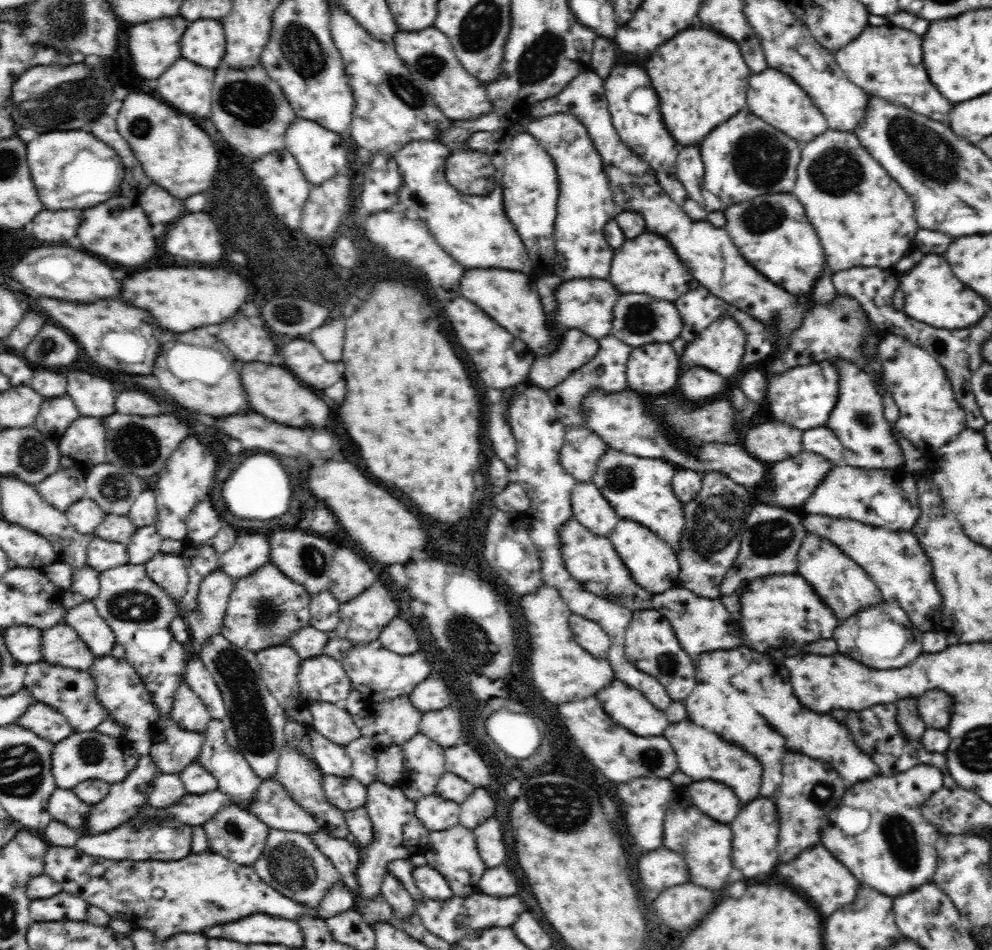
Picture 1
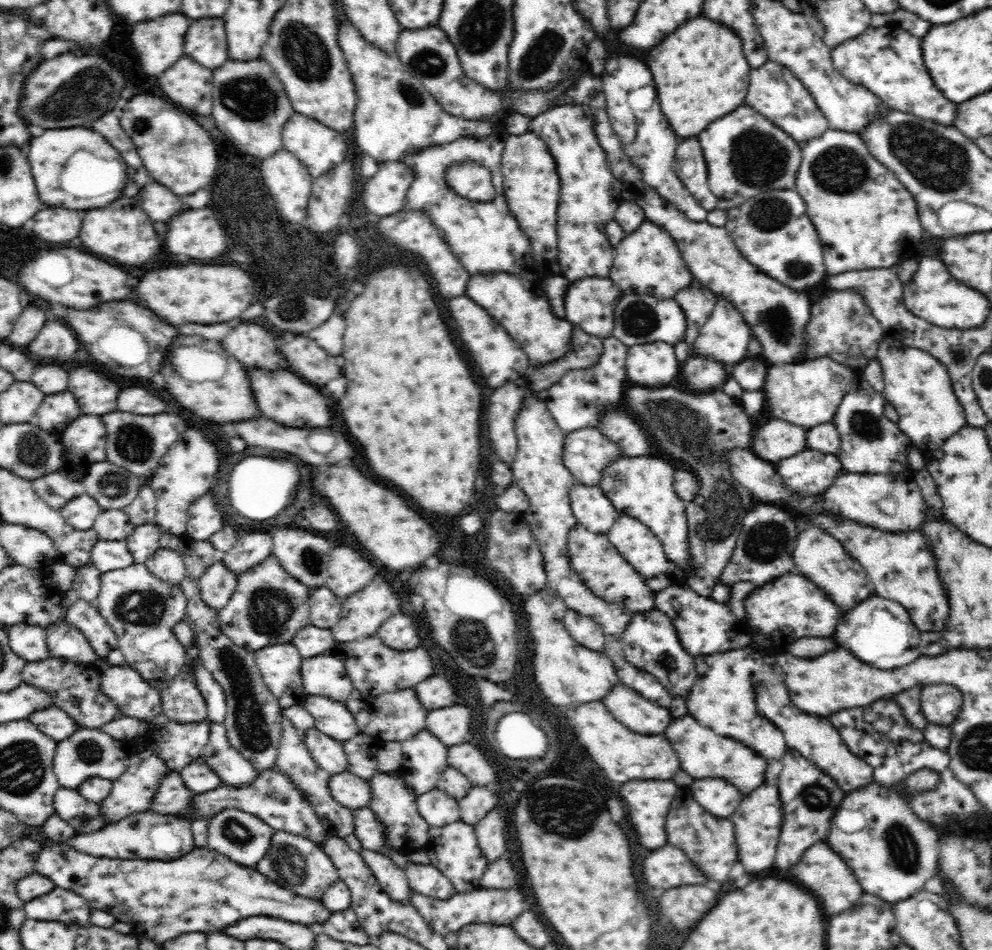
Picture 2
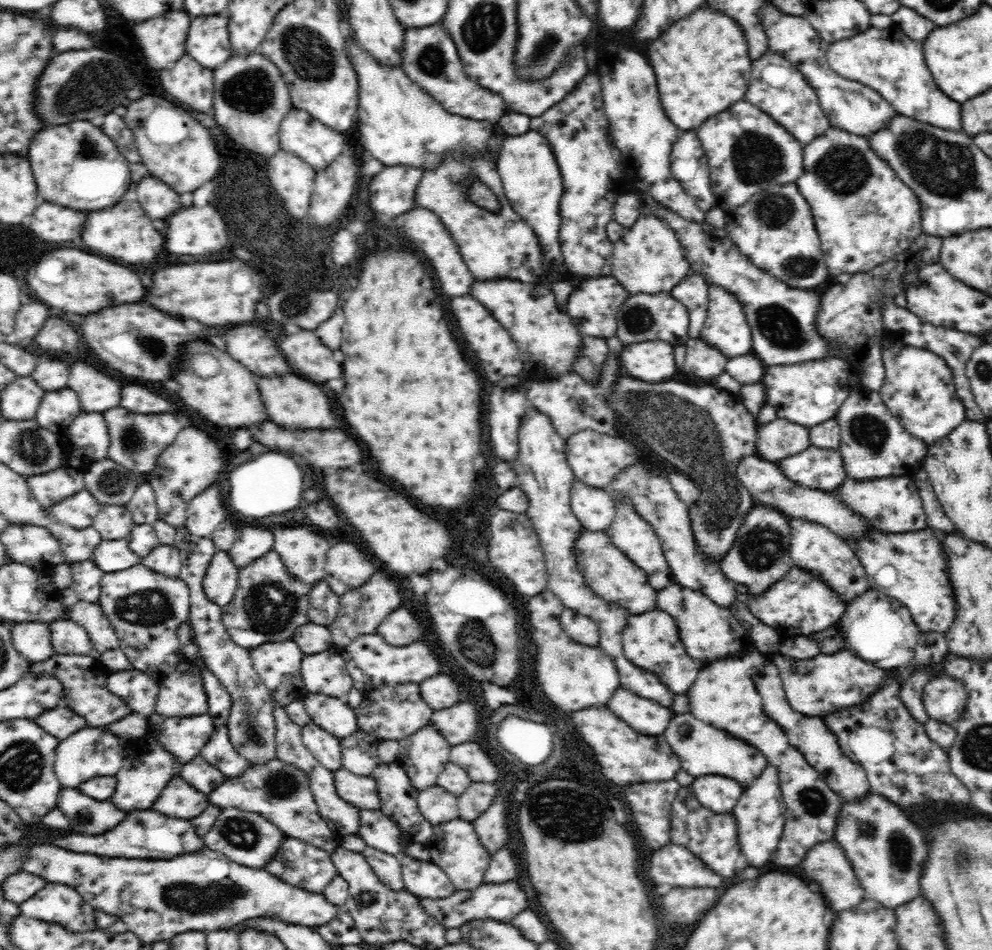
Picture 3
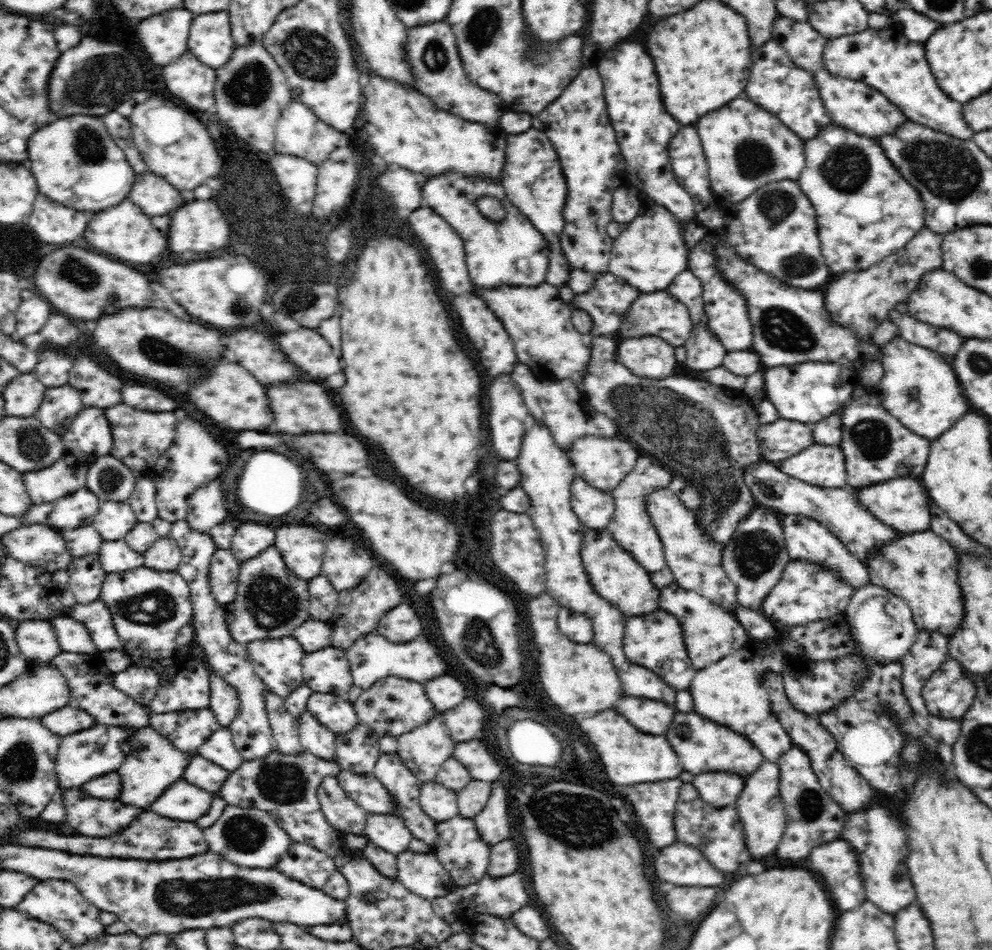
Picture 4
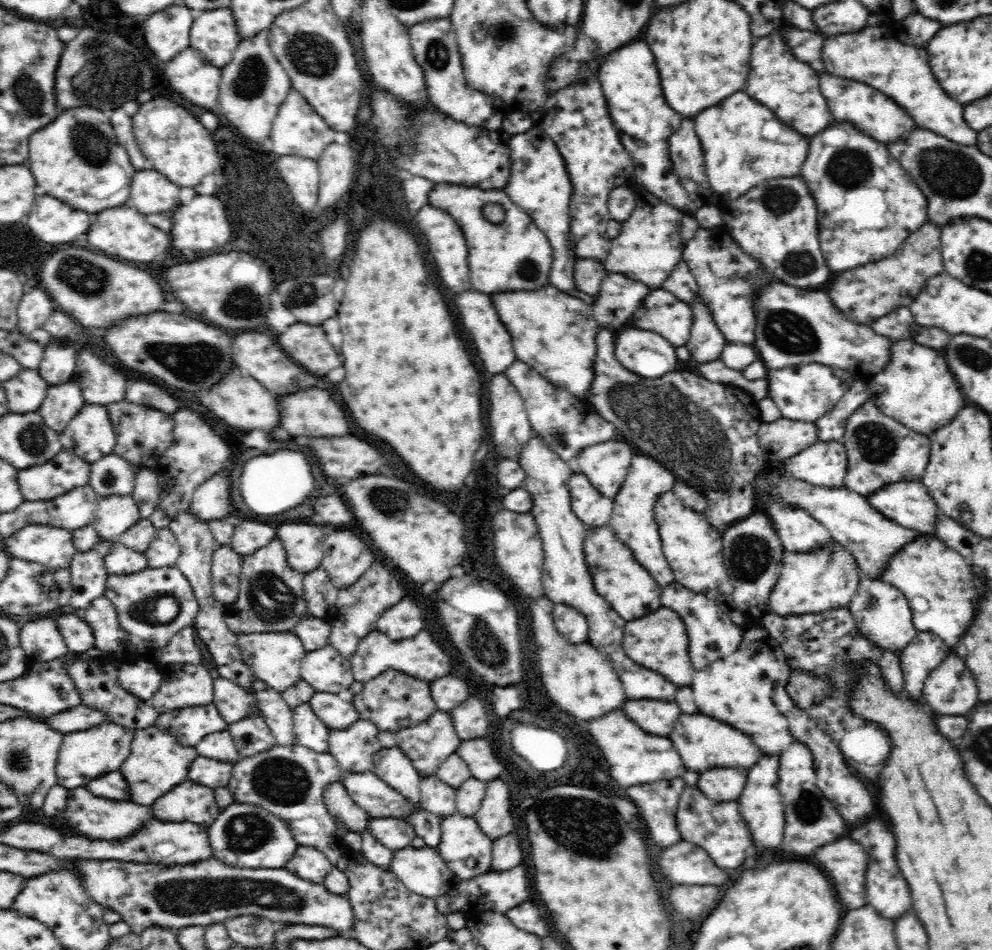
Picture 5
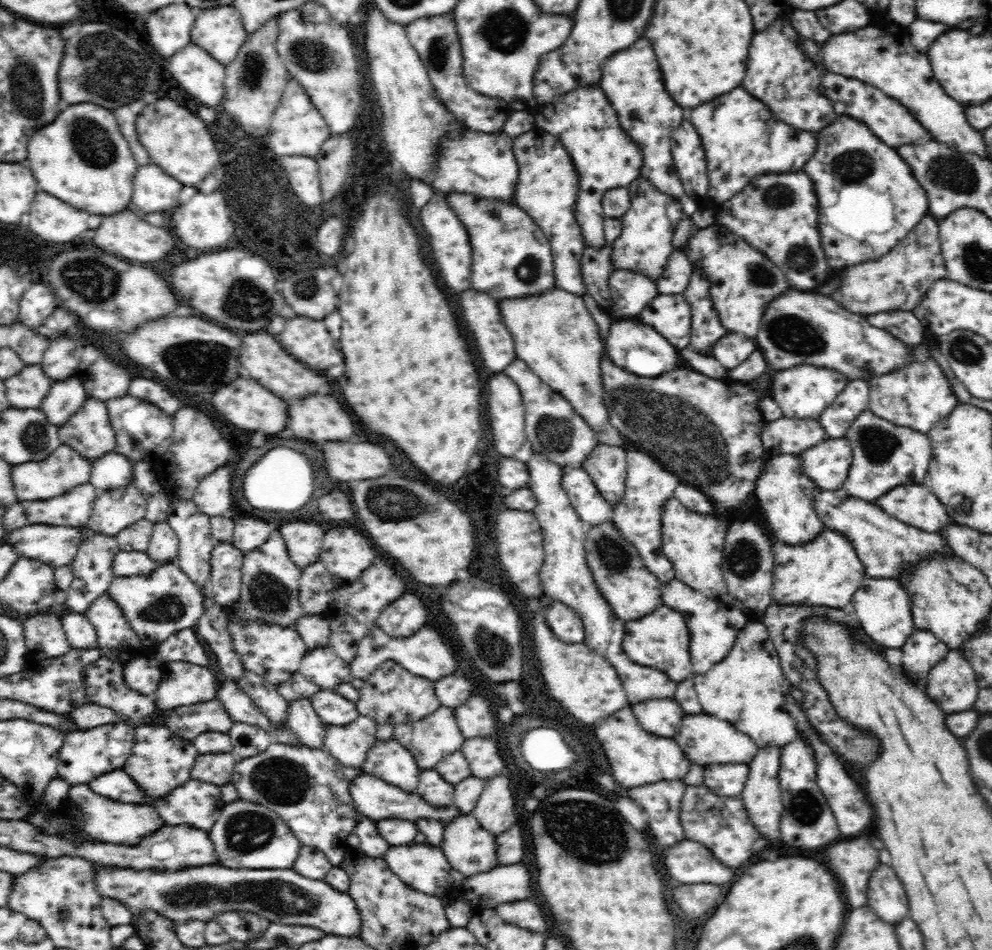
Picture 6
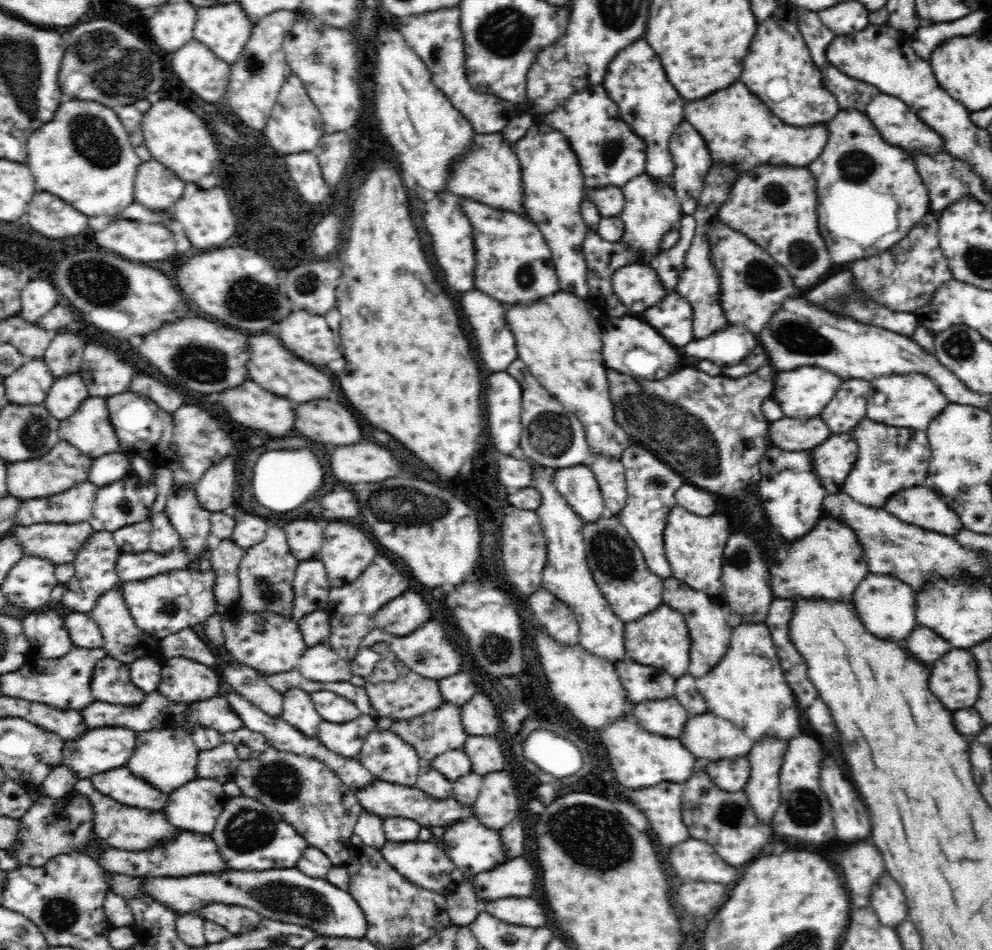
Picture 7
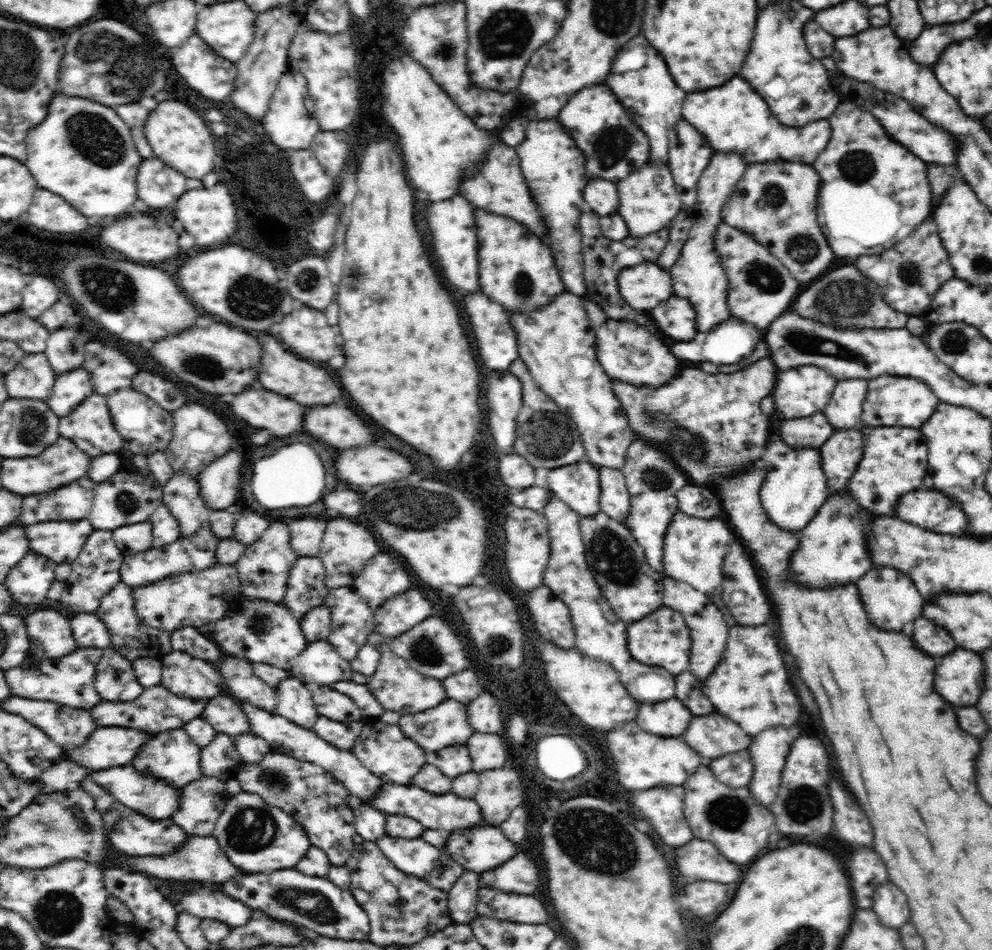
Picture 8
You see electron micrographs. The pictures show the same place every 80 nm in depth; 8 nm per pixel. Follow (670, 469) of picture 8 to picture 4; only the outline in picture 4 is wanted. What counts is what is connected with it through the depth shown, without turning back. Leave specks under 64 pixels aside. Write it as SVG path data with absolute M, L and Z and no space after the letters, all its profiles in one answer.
M640 456L633 471L627 474L622 483L611 492L615 511L607 529L614 540L650 573L652 583L659 589L674 583L675 578L666 563L658 531L646 513L644 496L658 488L669 487L673 477L663 464L654 460L654 457Z

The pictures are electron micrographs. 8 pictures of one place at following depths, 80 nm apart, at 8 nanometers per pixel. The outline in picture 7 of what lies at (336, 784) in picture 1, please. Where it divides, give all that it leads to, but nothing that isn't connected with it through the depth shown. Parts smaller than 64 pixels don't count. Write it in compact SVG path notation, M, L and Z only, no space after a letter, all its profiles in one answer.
M374 779L364 788L354 790L354 795L358 799L358 804L362 810L372 813L381 819L402 817L419 822L422 827L440 826L448 827L450 824L458 822L468 816L474 815L474 807L462 805L453 796L446 800L434 799L418 787L407 787L399 784L392 784L384 780Z

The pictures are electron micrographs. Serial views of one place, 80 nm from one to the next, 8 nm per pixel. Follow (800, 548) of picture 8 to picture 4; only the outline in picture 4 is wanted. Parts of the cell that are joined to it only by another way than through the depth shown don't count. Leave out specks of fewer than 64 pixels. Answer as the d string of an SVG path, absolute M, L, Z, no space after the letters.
M790 561L783 572L782 578L768 592L760 604L760 612L770 621L777 632L792 627L803 627L807 624L825 621L846 610L855 590L842 583L834 571L808 562Z

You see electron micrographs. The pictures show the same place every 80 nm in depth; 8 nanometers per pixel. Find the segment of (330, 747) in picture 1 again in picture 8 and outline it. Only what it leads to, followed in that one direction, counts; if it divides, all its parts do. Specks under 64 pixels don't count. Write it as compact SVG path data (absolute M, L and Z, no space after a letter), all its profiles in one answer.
M294 676L283 680L275 689L278 695L276 714L306 730L313 730L319 714L307 684Z

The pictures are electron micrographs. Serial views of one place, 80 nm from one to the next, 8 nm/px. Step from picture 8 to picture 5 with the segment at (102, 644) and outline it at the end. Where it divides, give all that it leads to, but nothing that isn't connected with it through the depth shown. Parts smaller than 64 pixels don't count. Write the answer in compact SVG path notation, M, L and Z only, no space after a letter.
M67 610L64 614L58 612L53 617L70 653L83 653L95 647L90 625L73 611Z

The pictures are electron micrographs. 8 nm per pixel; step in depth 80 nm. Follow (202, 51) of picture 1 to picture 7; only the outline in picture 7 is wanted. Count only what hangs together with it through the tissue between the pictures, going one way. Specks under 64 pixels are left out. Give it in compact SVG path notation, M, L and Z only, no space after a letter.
M235 3L199 7L193 30L194 40L202 43L222 61L238 60L252 34L252 23Z

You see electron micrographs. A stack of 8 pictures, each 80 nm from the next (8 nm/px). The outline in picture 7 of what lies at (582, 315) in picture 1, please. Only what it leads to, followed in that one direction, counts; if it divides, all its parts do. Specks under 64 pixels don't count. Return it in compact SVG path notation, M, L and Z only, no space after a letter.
M632 263L612 274L612 290L626 307L627 316L635 316L654 306L670 292L664 289L652 265Z

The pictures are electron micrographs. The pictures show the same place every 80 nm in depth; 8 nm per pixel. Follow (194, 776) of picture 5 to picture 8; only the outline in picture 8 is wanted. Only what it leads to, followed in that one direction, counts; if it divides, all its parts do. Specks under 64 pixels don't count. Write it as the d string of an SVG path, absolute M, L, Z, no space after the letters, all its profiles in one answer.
M218 733L215 739L201 749L200 773L226 782L236 779L243 760L230 735Z

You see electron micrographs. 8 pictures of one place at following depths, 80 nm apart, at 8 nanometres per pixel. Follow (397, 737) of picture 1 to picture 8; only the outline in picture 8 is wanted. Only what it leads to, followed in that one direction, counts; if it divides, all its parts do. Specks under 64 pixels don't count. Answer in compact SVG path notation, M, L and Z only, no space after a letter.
M386 642L378 643L376 647L380 651L381 657L374 674L366 682L366 686L378 703L382 705L384 711L411 716L429 711L430 708L436 708L435 706L447 699L441 680L424 676L410 668L408 662L395 655Z

